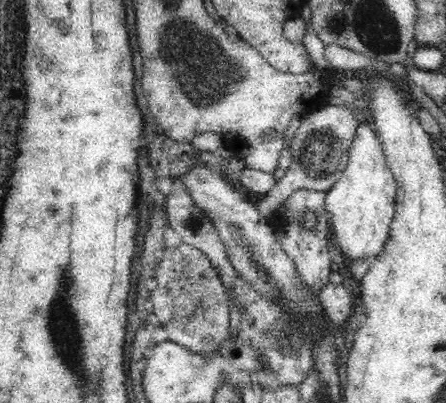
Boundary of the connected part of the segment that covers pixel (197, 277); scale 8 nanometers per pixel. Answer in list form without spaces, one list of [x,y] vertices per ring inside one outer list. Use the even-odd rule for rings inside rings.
[[[181,243],[177,247],[165,246],[164,255],[158,263],[157,289],[151,295],[150,310],[157,316],[159,324],[167,332],[167,340],[173,340],[189,350],[201,351],[201,354],[214,354],[226,339],[229,322],[231,321],[231,303],[228,301],[223,279],[205,252],[189,243]]]

